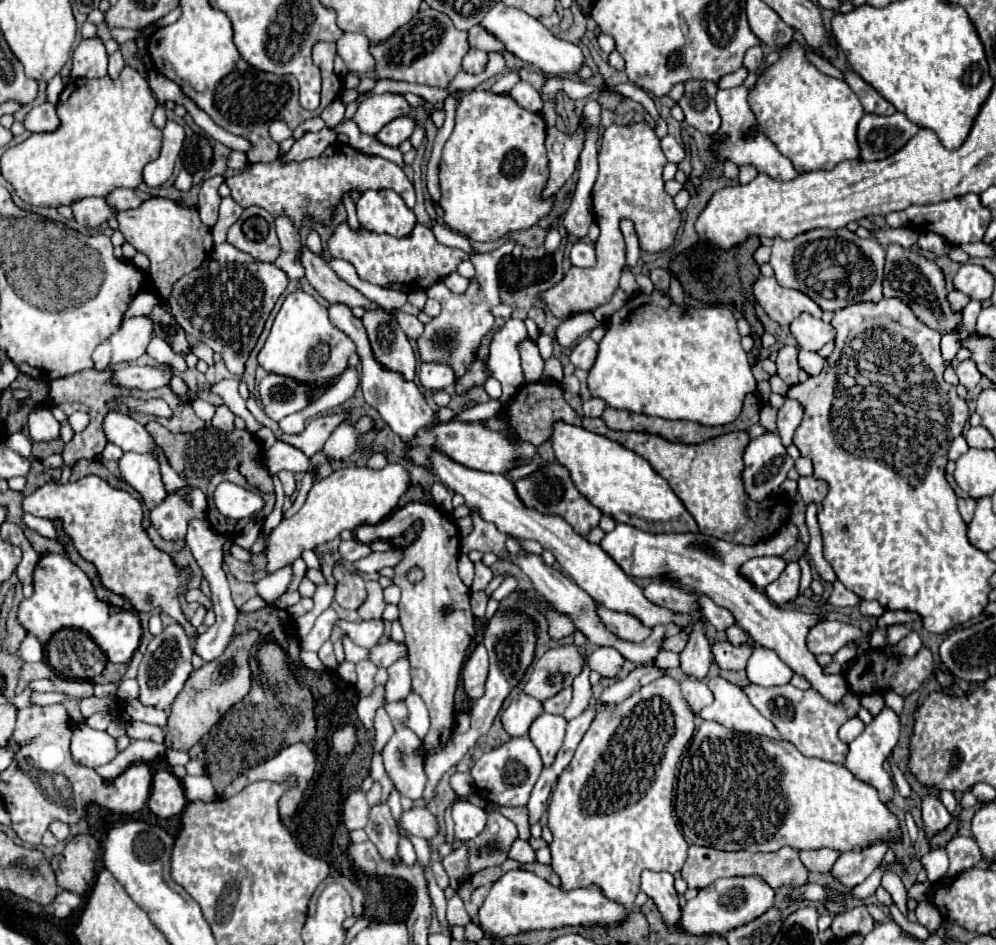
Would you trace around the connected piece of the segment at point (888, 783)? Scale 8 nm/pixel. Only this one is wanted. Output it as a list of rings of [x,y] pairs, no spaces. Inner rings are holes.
[[[885,707],[867,727],[865,731],[855,737],[851,743],[849,743],[849,751],[847,751],[847,757],[845,757],[845,767],[855,775],[855,779],[867,783],[867,785],[873,785],[877,791],[879,791],[879,799],[883,803],[891,803],[893,799],[893,793],[895,793],[895,783],[891,779],[891,775],[883,769],[883,763],[889,755],[889,751],[895,747],[897,739],[899,739],[899,717],[889,709]]]

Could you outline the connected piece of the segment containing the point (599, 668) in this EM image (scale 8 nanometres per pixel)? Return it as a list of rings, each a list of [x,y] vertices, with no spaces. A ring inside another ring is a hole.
[[[595,647],[591,653],[589,653],[589,667],[591,671],[597,671],[601,677],[607,677],[607,679],[613,679],[619,671],[621,671],[621,665],[623,665],[623,655],[617,651],[617,649],[611,649],[611,647]]]

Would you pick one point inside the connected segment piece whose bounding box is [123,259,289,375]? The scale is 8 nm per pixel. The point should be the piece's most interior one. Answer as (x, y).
(224, 305)

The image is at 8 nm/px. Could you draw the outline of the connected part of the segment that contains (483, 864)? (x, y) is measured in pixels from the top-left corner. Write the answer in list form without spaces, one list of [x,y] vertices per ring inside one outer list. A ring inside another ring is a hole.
[[[487,811],[485,829],[469,841],[469,863],[465,869],[465,877],[471,877],[487,867],[501,865],[507,861],[507,853],[517,839],[517,827],[511,821],[503,821],[501,813]]]

